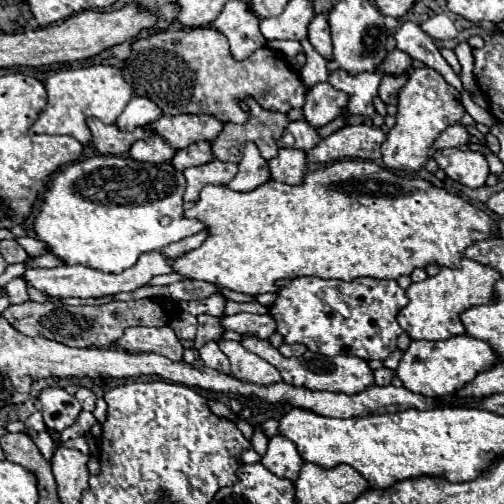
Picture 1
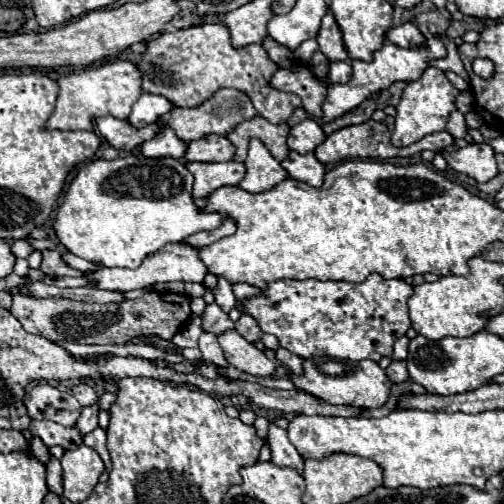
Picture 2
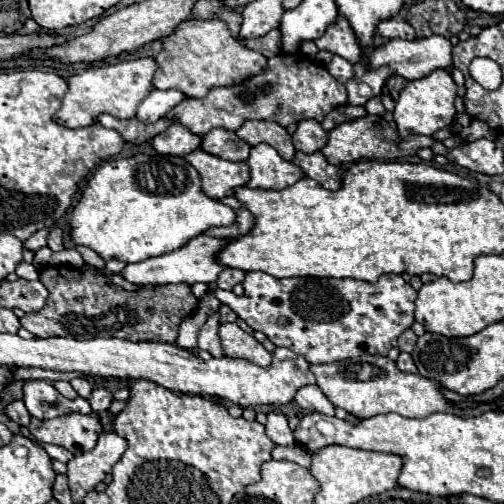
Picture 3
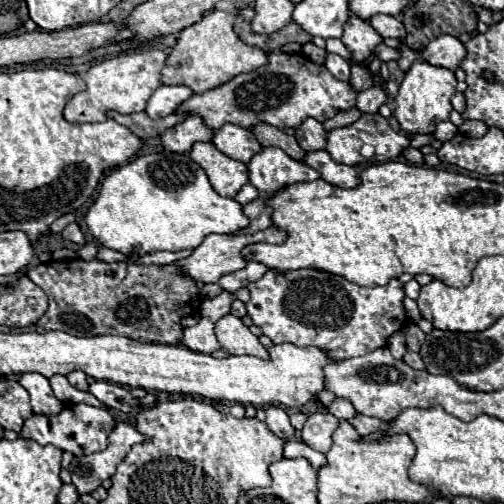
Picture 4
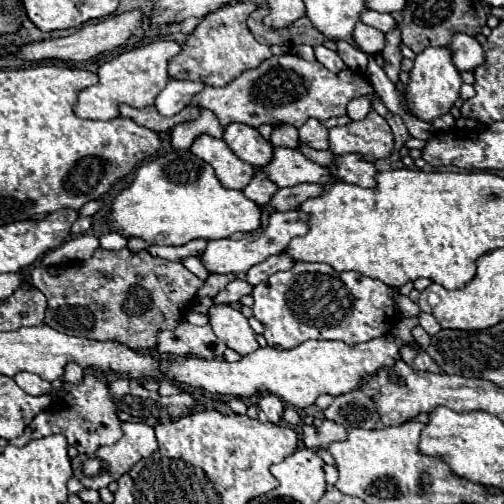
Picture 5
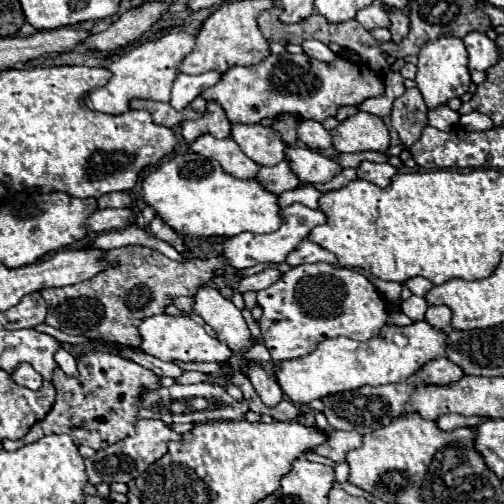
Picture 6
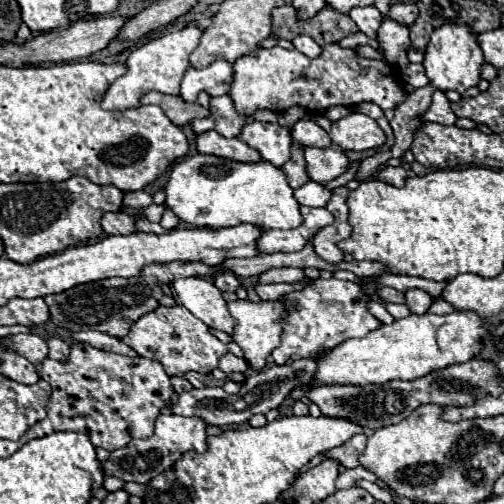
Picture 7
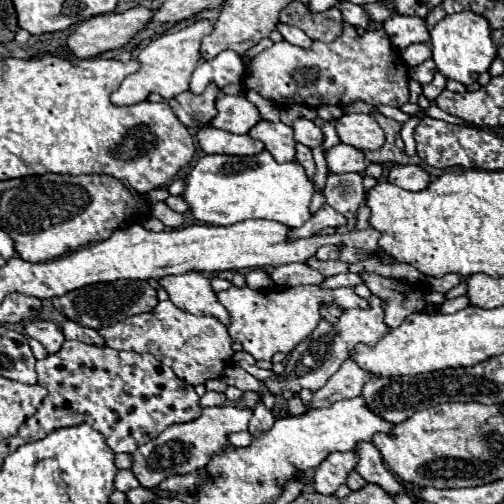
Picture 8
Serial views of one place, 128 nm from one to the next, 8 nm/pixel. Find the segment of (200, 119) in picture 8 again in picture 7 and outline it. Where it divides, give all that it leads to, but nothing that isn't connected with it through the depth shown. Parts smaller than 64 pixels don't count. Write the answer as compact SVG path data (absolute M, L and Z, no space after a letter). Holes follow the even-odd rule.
M148 92L140 98L140 104L156 104L164 110L164 114L170 118L172 124L184 126L192 122L194 118L206 118L208 116L208 94L200 94L198 102L184 104L180 96L166 96L160 92Z

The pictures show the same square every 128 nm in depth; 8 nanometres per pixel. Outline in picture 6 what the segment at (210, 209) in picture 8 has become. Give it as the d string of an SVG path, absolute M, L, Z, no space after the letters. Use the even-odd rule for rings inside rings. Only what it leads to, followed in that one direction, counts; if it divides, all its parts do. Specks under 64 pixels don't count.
M186 152L162 162L142 180L142 200L156 210L174 232L182 236L236 236L240 232L266 234L280 228L278 196L266 192L256 180L228 176L220 164Z

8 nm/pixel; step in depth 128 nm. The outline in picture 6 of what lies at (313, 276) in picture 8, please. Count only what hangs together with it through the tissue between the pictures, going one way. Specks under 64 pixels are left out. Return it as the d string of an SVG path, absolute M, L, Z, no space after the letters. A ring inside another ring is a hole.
M264 270L260 274L254 274L254 276L248 276L248 278L242 278L238 284L236 284L236 292L248 292L248 290L264 290L268 288L268 284L272 284L272 280L276 280L276 276L280 276L278 270Z

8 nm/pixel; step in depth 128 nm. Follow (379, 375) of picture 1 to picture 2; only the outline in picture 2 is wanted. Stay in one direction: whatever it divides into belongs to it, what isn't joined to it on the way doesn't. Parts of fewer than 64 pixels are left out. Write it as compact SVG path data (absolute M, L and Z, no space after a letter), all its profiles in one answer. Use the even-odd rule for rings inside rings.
M392 362L392 364L386 368L386 376L388 376L392 382L404 382L404 380L408 380L406 362Z

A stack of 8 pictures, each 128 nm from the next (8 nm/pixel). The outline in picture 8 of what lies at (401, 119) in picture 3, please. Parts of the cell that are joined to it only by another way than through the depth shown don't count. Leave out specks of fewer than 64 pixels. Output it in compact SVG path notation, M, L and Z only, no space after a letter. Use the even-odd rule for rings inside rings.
M472 12L452 14L440 20L430 32L430 44L432 44L432 60L436 64L436 70L446 80L458 80L464 86L476 82L478 76L486 72L492 60L496 58L496 44L492 44L488 22Z

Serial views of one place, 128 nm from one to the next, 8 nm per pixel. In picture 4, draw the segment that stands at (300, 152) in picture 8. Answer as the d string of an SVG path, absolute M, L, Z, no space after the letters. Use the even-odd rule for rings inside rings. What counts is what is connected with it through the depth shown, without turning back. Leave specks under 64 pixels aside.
M246 184L246 186L244 186L244 188L234 196L234 200L236 200L236 202L240 202L240 204L244 206L244 204L248 204L248 202L256 200L258 196L260 196L260 192L258 192L252 184Z

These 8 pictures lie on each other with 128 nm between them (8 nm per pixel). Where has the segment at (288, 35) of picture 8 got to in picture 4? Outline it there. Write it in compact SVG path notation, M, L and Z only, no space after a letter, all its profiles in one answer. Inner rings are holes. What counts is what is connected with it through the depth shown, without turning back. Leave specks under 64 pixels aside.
M328 54L326 56L326 68L330 70L330 74L338 80L350 80L350 64L338 56L338 54Z

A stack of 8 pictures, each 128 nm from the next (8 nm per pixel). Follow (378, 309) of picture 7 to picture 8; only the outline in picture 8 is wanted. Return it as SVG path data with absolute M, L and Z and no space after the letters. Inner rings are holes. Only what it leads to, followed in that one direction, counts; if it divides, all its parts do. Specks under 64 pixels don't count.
M296 286L296 288L272 288L266 292L256 292L246 288L228 288L218 292L220 304L230 312L232 324L228 326L228 334L234 342L242 344L242 348L252 354L256 360L270 360L276 352L292 352L296 344L312 334L312 330L320 322L320 304L340 304L342 308L370 308L366 298L360 298L352 288L336 288L322 290L318 286Z

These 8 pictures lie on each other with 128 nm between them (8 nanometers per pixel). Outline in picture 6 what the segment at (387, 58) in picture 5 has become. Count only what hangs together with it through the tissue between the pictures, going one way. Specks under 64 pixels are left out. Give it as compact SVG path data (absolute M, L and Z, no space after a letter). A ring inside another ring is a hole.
M390 10L388 12L388 16L390 16L390 22L392 22L392 26L390 26L390 34L392 34L392 42L400 42L406 34L408 34L408 24L410 24L410 20L408 20L408 14L404 14L402 10Z

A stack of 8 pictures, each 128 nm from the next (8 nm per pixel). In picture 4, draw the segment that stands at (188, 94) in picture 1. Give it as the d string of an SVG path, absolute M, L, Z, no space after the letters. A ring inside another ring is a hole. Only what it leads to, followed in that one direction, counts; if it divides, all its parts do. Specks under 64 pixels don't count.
M210 10L206 12L196 24L184 28L176 40L176 46L166 58L166 66L162 70L160 82L168 86L188 86L194 94L202 94L206 90L212 90L216 86L226 84L234 76L242 72L252 72L268 62L266 52L260 52L258 48L248 48L232 30L232 20L236 18L234 12L220 12Z

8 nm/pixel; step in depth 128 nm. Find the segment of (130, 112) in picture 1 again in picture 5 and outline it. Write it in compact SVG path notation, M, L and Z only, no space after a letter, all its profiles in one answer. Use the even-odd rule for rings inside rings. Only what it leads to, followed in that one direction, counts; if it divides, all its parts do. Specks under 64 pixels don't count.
M168 80L166 88L156 96L156 110L162 116L174 116L178 114L188 102L192 100L194 94L198 94L204 88L200 82L188 82L188 80Z

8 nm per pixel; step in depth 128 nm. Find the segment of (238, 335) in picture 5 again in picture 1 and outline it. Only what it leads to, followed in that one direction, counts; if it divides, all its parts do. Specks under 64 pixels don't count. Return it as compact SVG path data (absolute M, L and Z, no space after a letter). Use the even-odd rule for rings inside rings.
M222 340L220 350L228 356L234 378L238 378L242 382L250 382L250 384L260 384L260 386L270 386L270 384L282 382L280 372L276 368L272 368L272 364L268 364L266 360L260 360L256 354L248 352L238 342Z

